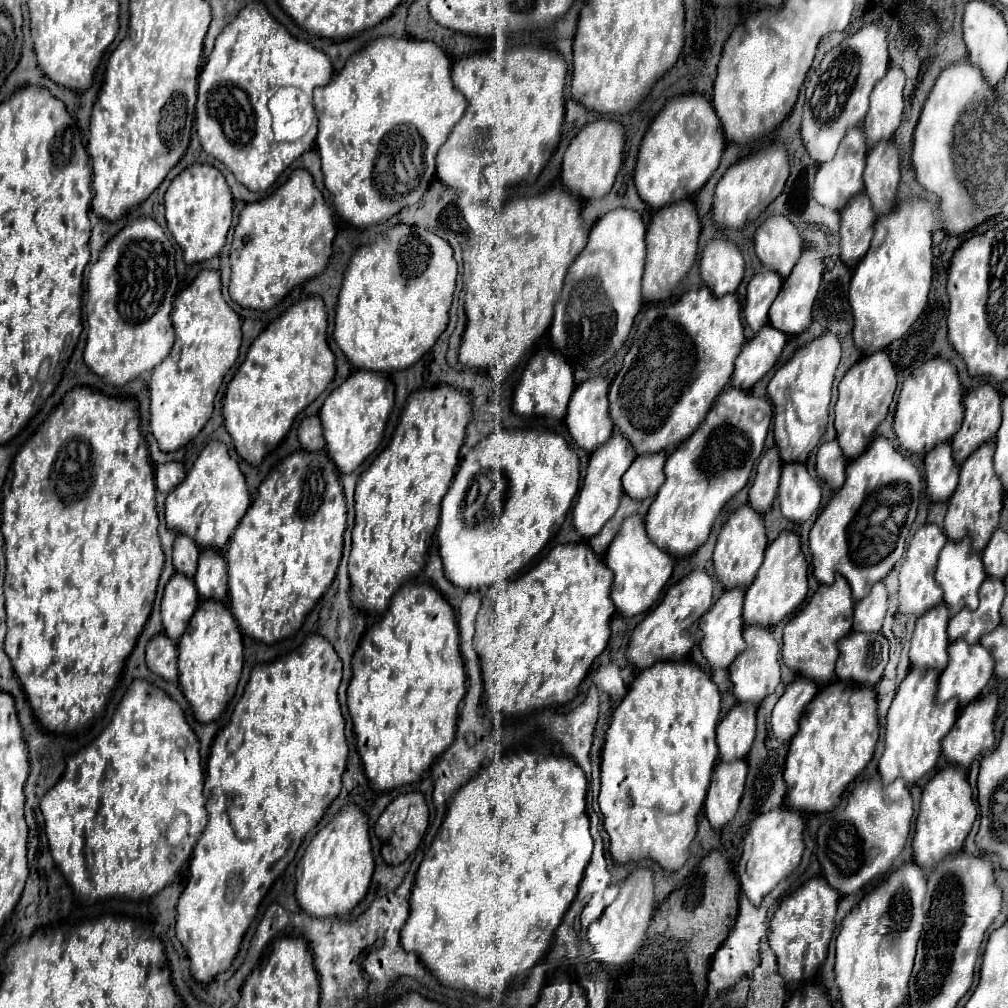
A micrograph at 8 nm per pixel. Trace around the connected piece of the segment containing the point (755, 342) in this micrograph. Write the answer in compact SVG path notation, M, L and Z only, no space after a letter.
M770 324L762 328L750 342L744 344L740 356L736 358L732 386L752 390L752 386L776 364L784 344L786 344L784 332L778 332Z

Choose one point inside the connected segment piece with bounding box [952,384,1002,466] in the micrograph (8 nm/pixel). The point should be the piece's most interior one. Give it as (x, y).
(982, 420)

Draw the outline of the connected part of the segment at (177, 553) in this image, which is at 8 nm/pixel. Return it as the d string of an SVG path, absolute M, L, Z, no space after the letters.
M176 536L174 542L174 568L176 572L194 578L196 574L196 562L198 562L198 548L194 548L194 544L190 544L190 540L186 540L186 536Z

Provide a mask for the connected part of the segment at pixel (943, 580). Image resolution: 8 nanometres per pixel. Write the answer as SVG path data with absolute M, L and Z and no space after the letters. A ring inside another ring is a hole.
M970 540L962 542L946 542L938 556L938 566L936 566L936 582L944 590L944 604L948 606L950 614L958 614L962 608L974 610L978 608L978 588L986 580L986 572L982 572L982 558L980 554L974 554L970 550Z

